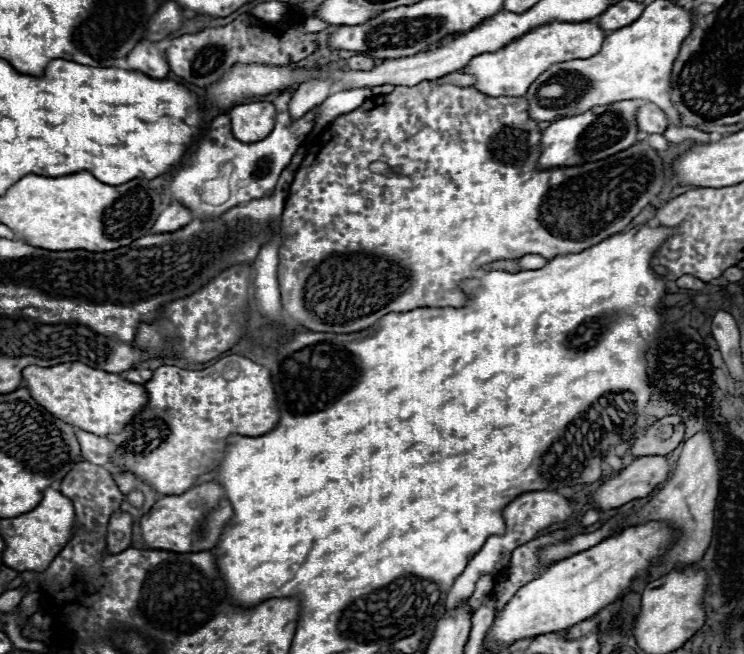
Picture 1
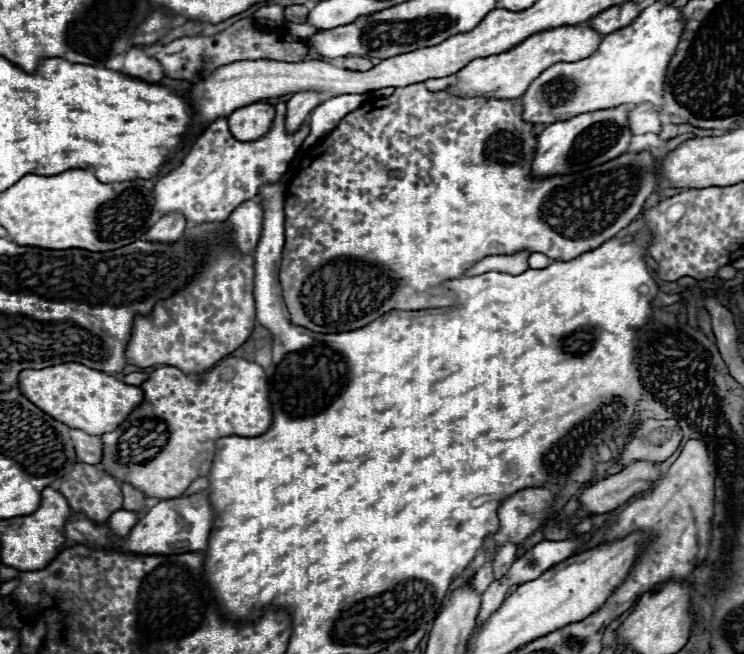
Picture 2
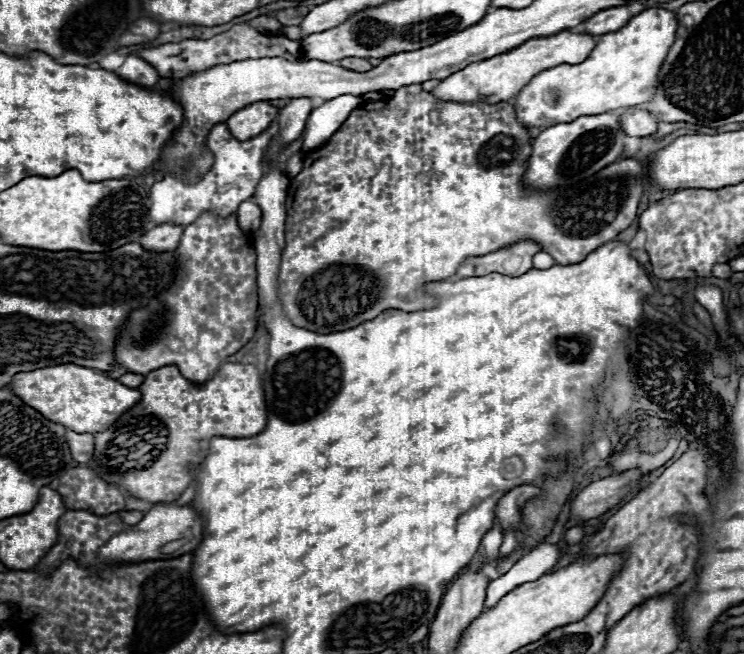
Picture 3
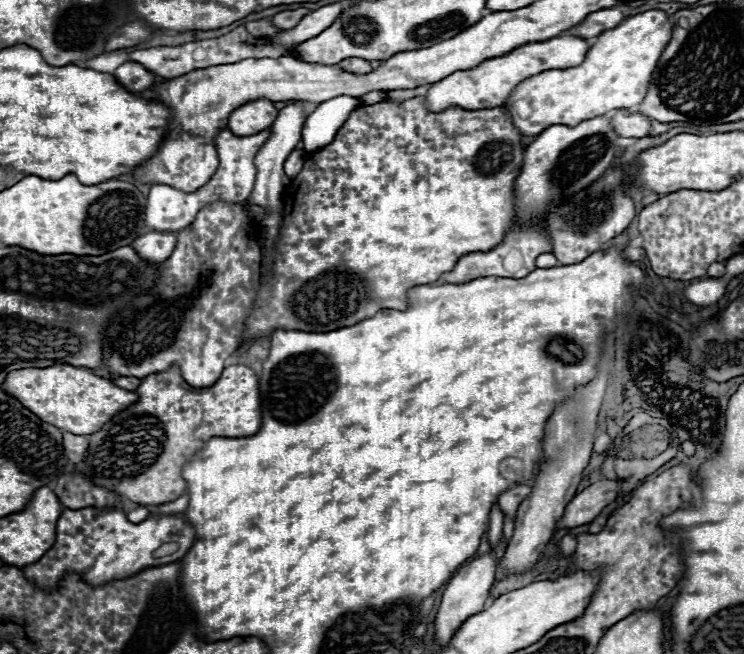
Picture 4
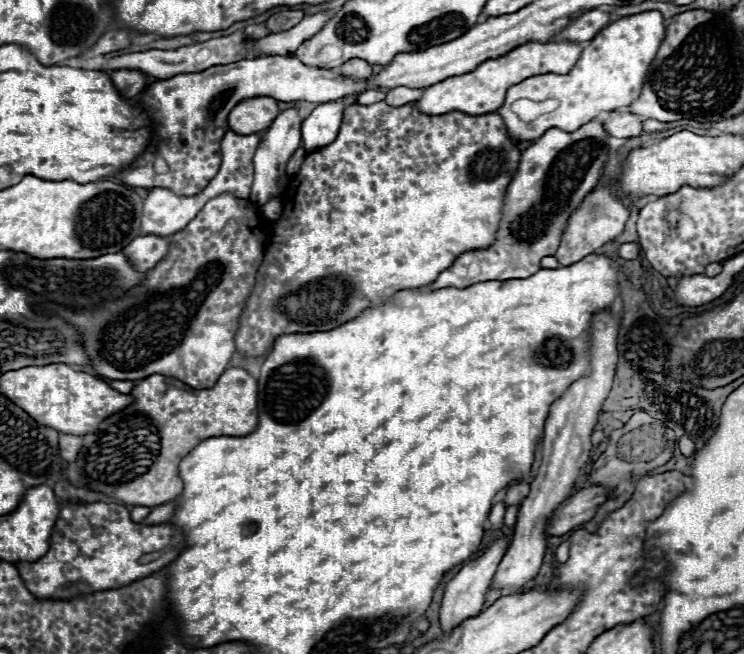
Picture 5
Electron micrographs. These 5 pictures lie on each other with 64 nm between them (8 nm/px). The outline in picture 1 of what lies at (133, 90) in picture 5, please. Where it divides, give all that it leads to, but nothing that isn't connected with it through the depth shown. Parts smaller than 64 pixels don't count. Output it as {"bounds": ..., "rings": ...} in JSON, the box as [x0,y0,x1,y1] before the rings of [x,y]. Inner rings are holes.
{"bounds":[126,42,168,80],"rings":[[[138,42],[132,52],[126,56],[128,60],[128,70],[132,72],[142,72],[150,78],[162,80],[168,76],[168,64],[164,60],[164,52],[156,48],[154,42]]]}

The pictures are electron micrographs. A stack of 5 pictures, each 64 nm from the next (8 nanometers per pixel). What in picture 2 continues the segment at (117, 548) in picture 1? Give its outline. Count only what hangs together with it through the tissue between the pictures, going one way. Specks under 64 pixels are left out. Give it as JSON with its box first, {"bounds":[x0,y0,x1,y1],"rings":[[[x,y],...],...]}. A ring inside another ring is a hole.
{"bounds":[110,510,138,536],"rings":[[[120,510],[120,512],[114,512],[110,516],[110,528],[112,528],[112,534],[116,536],[124,536],[130,532],[130,528],[138,522],[138,514],[136,512],[130,512],[130,510]]]}

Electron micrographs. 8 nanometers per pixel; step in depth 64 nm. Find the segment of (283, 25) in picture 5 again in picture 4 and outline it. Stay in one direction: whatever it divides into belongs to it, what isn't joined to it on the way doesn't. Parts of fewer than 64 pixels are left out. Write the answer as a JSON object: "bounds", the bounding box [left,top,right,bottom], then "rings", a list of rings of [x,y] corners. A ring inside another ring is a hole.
{"bounds":[272,8,308,30],"rings":[[[306,8],[284,10],[284,12],[278,12],[276,16],[272,16],[272,24],[274,24],[278,30],[288,30],[288,28],[294,28],[306,14],[308,14]]]}

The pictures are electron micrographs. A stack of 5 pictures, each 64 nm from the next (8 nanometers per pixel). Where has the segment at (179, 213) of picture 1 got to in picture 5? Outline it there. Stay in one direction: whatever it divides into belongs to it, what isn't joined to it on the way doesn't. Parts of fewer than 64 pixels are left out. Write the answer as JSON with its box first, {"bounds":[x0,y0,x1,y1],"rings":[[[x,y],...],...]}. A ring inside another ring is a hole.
{"bounds":[122,236,168,272],"rings":[[[138,236],[122,252],[138,272],[146,272],[156,266],[156,260],[160,260],[164,252],[168,252],[168,240],[160,236]]]}

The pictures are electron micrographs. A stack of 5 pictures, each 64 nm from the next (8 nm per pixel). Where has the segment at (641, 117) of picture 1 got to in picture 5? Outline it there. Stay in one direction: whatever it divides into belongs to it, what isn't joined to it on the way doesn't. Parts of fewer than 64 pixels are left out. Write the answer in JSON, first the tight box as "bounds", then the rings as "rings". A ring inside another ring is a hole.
{"bounds":[600,112,642,138],"rings":[[[610,112],[600,118],[604,130],[614,138],[632,138],[642,134],[642,120],[630,112]]]}

